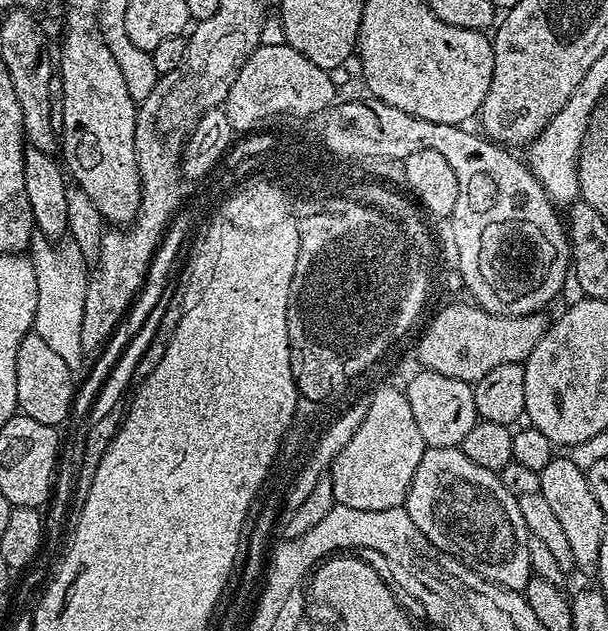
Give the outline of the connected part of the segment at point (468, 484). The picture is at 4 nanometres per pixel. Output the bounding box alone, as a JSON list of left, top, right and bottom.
[403,448,534,591]

